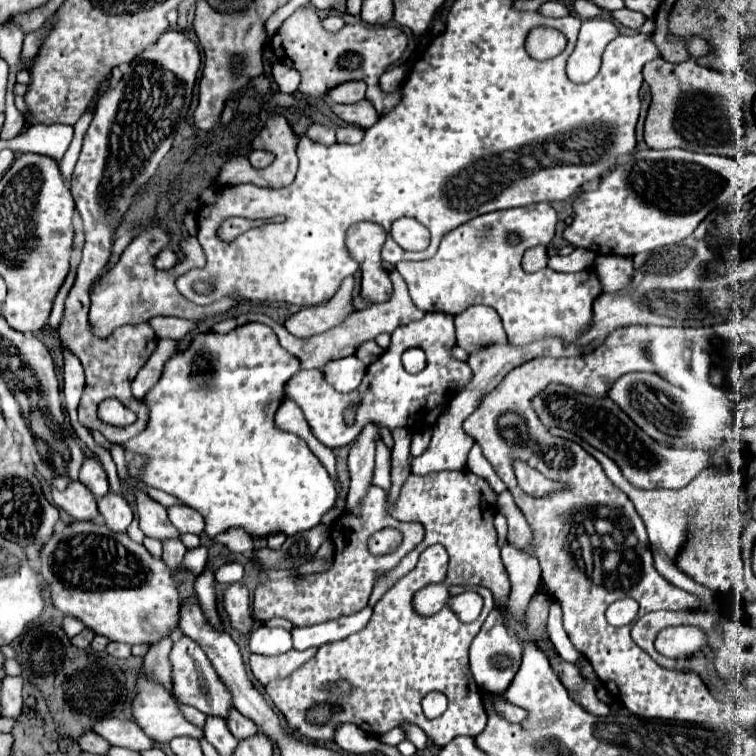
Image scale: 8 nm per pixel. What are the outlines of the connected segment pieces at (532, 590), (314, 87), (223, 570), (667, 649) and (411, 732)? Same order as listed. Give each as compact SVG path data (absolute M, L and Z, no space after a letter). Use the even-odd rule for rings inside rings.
M509 543L501 547L501 559L513 585L511 599L509 599L509 611L515 617L523 617L523 611L531 595L535 595L539 589L539 577L541 577L539 559Z
M299 7L291 17L279 27L279 37L285 49L285 55L293 61L291 65L301 73L299 93L315 99L327 97L327 93L339 83L347 81L371 81L371 99L379 99L379 117L389 113L393 107L385 107L391 97L385 95L379 87L379 77L385 69L401 59L407 49L407 35L399 27L369 26L363 23L346 24L341 31L329 33L323 29L321 19L313 7Z
M227 563L227 565L223 565L223 567L217 569L215 579L219 583L225 583L225 585L239 583L243 579L243 565L239 565L239 563Z
M669 627L659 633L655 647L659 653L667 657L691 655L699 651L705 643L705 633L697 631L697 627Z
M409 723L407 725L403 725L405 727L405 731L407 731L407 739L417 747L417 749L427 749L429 747L429 739L427 739L427 735L425 735L425 731L423 729L419 729L419 727L411 727Z

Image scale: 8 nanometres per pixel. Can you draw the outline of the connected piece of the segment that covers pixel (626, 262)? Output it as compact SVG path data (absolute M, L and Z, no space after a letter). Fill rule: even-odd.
M597 255L593 263L602 291L613 293L626 287L633 279L633 259L621 255Z

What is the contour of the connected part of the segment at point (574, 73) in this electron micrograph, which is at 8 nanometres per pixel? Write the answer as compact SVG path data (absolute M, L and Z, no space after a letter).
M585 19L581 23L579 41L567 61L567 75L575 83L591 81L599 67L605 47L619 35L617 27L605 19Z

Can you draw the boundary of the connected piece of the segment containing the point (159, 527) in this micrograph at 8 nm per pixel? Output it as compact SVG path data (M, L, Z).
M131 487L131 493L135 495L137 501L137 511L139 511L139 529L147 537L155 537L159 541L169 539L169 537L179 537L179 531L173 527L173 523L167 517L167 509L153 501L145 491L139 487Z

